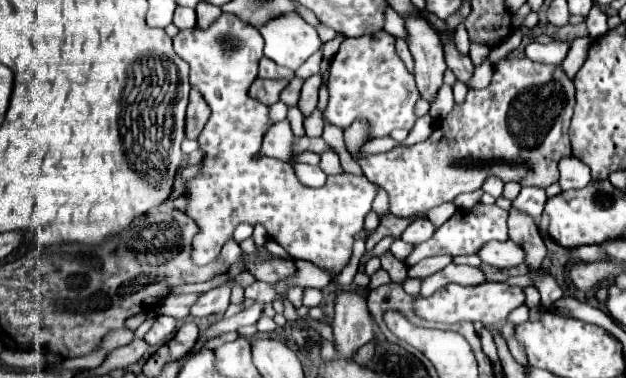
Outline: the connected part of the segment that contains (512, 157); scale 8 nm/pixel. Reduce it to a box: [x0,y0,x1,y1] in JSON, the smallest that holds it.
[343,57,575,217]

